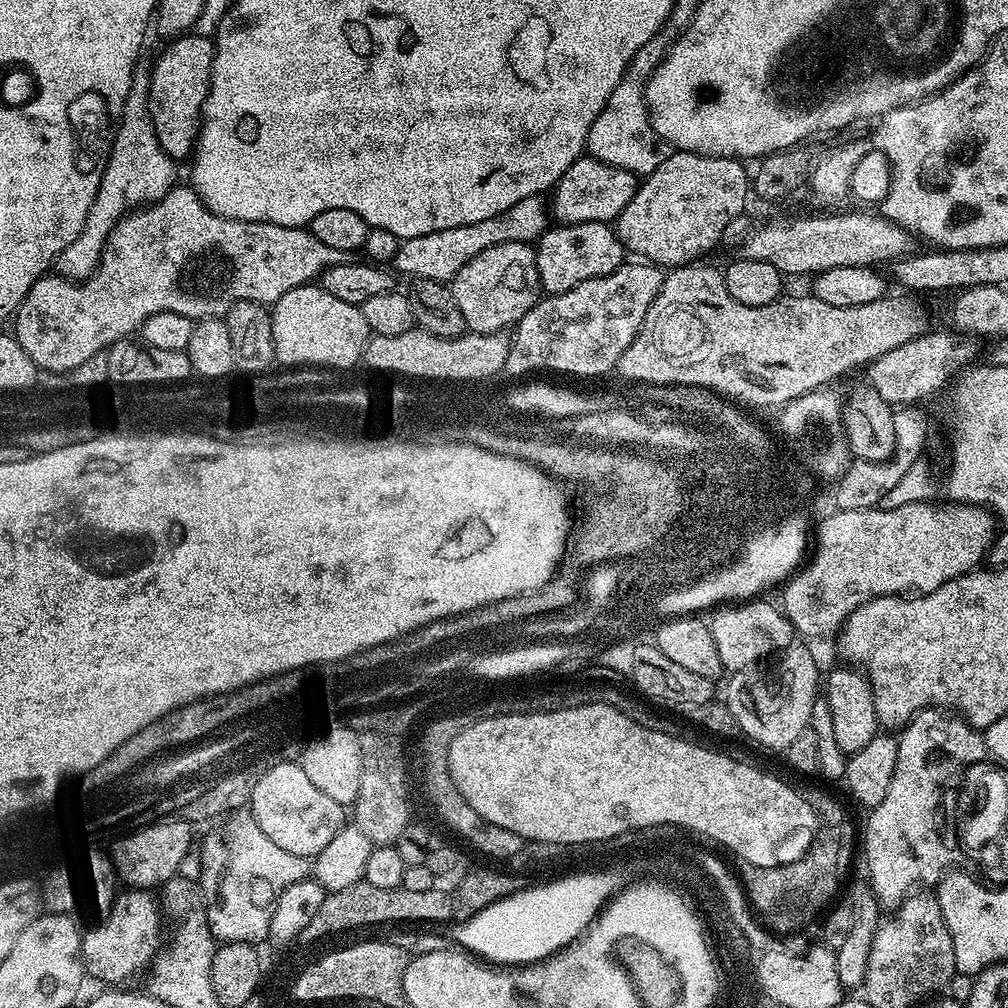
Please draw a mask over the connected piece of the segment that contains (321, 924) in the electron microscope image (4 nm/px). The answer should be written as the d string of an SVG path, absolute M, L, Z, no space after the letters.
M360 881L355 883L354 886L346 887L345 890L340 890L332 893L327 893L322 902L322 907L314 914L313 918L310 920L309 925L303 930L300 937L309 938L318 936L318 934L324 934L324 932L328 932L328 930L336 930L336 928L346 928L346 926L352 926L352 924L364 924L364 922L376 922L376 920L390 920L390 918L442 918L442 916L446 916L446 914L453 915L453 908L451 902L451 893L446 889L442 890L443 887L437 886L431 888L430 890L422 890L421 893L418 893L414 890L406 890L402 886L395 887L393 889L381 889L378 886L373 886L370 883L366 883L364 881Z

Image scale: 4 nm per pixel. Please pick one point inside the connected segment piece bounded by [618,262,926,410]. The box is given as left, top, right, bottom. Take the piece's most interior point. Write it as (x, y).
(694, 334)

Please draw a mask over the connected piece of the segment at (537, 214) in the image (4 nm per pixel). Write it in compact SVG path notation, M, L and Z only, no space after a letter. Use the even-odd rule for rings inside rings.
M540 196L522 198L522 202L514 202L510 210L498 214L494 218L486 218L486 222L474 222L470 226L454 226L446 230L434 230L434 234L418 234L418 238L400 241L400 249L394 261L394 268L401 277L418 280L439 280L450 282L482 250L490 250L490 246L498 246L506 242L522 242L532 244L549 227L550 208L543 204Z

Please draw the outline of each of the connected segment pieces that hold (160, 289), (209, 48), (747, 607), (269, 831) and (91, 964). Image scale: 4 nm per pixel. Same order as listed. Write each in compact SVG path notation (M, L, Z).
M190 186L180 187L172 187L162 199L155 200L153 204L145 204L123 216L114 226L114 230L110 230L110 234L106 238L106 246L102 250L102 258L95 270L85 280L68 280L59 274L45 274L38 277L34 282L34 286L30 286L30 290L22 298L20 307L14 313L14 325L16 324L14 335L17 342L22 346L22 350L26 350L26 354L30 354L30 358L36 364L37 369L44 371L45 368L48 372L70 374L78 366L82 366L88 360L94 359L96 355L103 353L120 340L139 333L141 326L146 322L146 318L150 318L154 314L173 312L174 314L182 314L186 318L193 320L193 322L199 322L201 320L227 317L229 310L239 300L249 300L250 302L271 306L276 303L278 298L282 298L282 294L300 288L303 284L313 283L327 268L332 268L335 264L349 263L349 253L342 250L333 250L331 246L325 246L323 242L318 242L318 238L314 238L314 234L307 227L291 228L290 226L274 226L270 222L250 222L249 220L222 218L218 214L211 212L200 201L200 195Z
M185 34L175 37L172 44L156 60L152 77L146 81L148 109L158 134L158 142L170 159L177 162L191 157L200 134L200 118L210 90L216 45L209 37Z
M755 598L739 603L720 606L711 613L712 620L707 621L714 646L718 649L718 658L724 672L747 672L749 668L759 665L763 656L779 653L794 640L792 624L775 603L766 598Z
M278 768L269 773L256 791L256 810L263 824L262 834L282 846L282 850L290 850L290 854L298 854L305 858L314 858L322 850L322 846L330 843L330 838L345 827L345 805L321 795L312 784L308 783L300 769Z
M128 890L128 893L121 895L116 903L112 905L108 916L101 924L96 924L92 929L85 931L82 936L82 955L84 963L100 980L105 980L105 985L120 986L123 980L128 980L131 976L136 976L140 971L147 969L149 965L157 959L161 951L160 946L160 914L162 908L151 891L148 890Z

